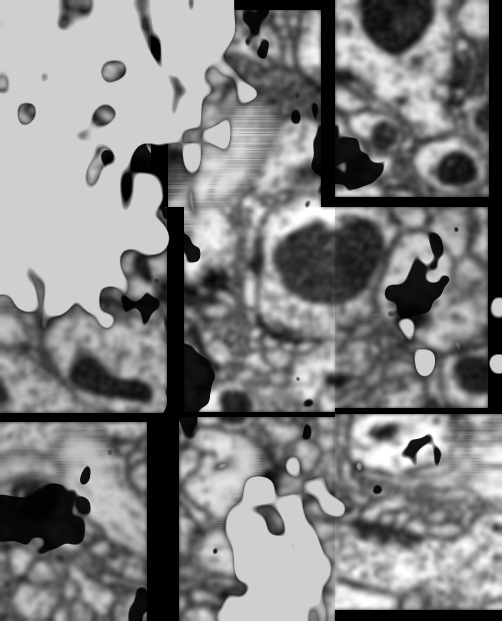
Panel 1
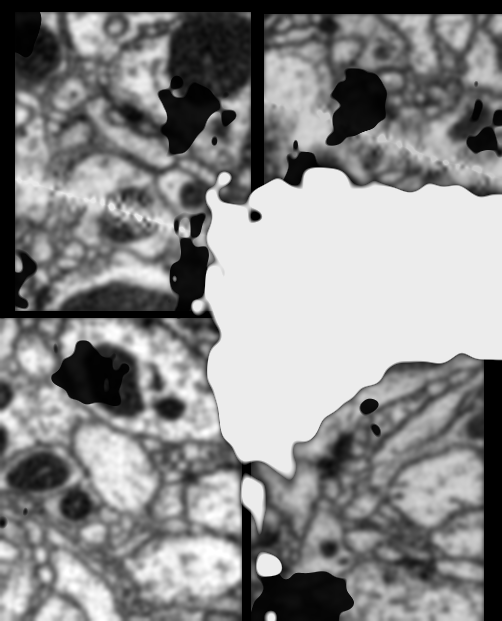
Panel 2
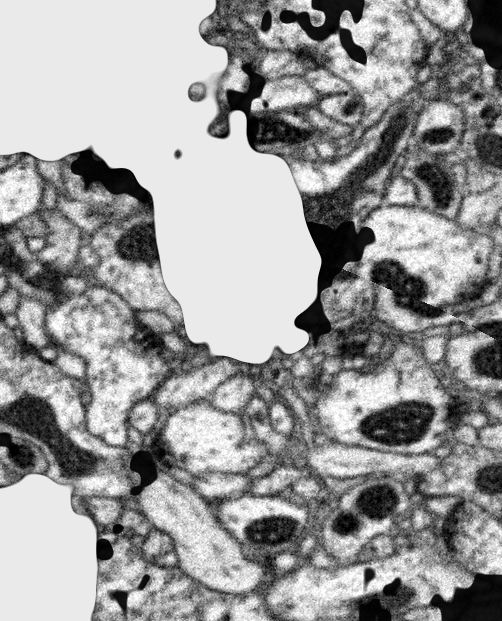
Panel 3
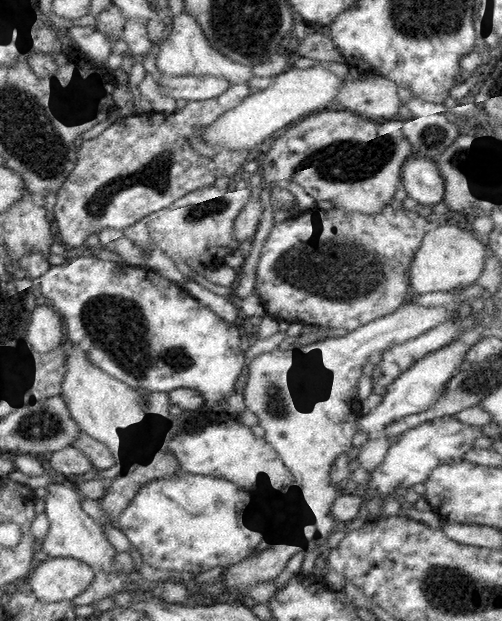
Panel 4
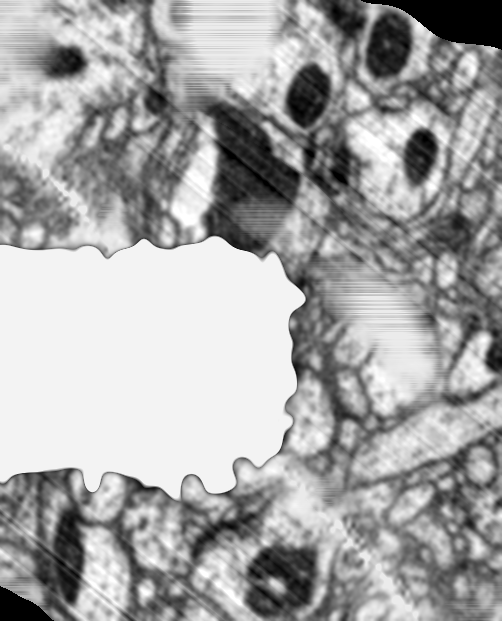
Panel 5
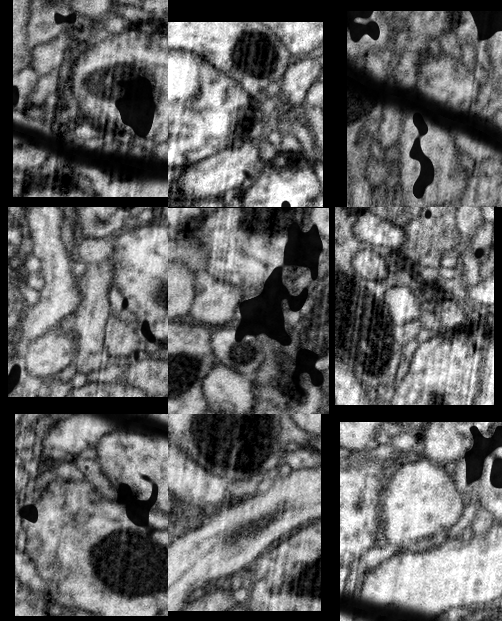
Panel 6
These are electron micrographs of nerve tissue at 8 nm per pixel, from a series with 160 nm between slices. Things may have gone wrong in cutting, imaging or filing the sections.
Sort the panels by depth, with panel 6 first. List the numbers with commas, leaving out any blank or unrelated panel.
6, 4, 2, 1, 5, 3

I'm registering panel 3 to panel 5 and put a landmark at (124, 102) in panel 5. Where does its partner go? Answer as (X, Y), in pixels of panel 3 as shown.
(336, 79)

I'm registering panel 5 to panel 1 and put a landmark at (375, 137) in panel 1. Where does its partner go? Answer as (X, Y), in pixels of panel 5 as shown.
(155, 111)

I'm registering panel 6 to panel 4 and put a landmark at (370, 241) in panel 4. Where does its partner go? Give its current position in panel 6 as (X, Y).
(357, 478)

